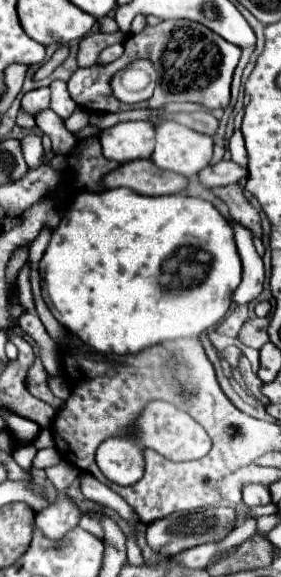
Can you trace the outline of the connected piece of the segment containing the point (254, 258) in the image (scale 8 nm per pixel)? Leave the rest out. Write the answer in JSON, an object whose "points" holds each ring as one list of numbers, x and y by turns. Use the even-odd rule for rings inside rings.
{"points":[[235,223,233,229,235,229,237,251,243,261,243,279,233,293,233,303,235,305,249,305,253,299,257,299,257,295,263,289,263,279,265,279,263,261,261,261,259,253,255,251,249,231,239,223]]}

